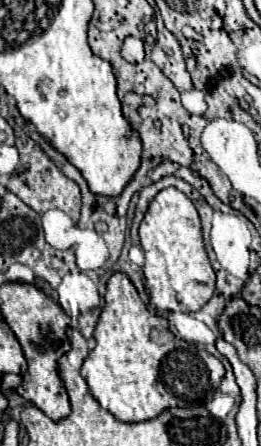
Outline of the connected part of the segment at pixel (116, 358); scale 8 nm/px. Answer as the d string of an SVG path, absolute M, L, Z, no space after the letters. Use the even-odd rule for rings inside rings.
M122 272L112 274L106 284L106 304L94 328L96 348L82 364L92 398L120 422L144 422L172 406L192 406L218 390L224 366L206 350L192 344L192 354L172 354L178 346L168 332L168 322L150 314L136 286ZM164 330L166 342L156 342L152 332Z

